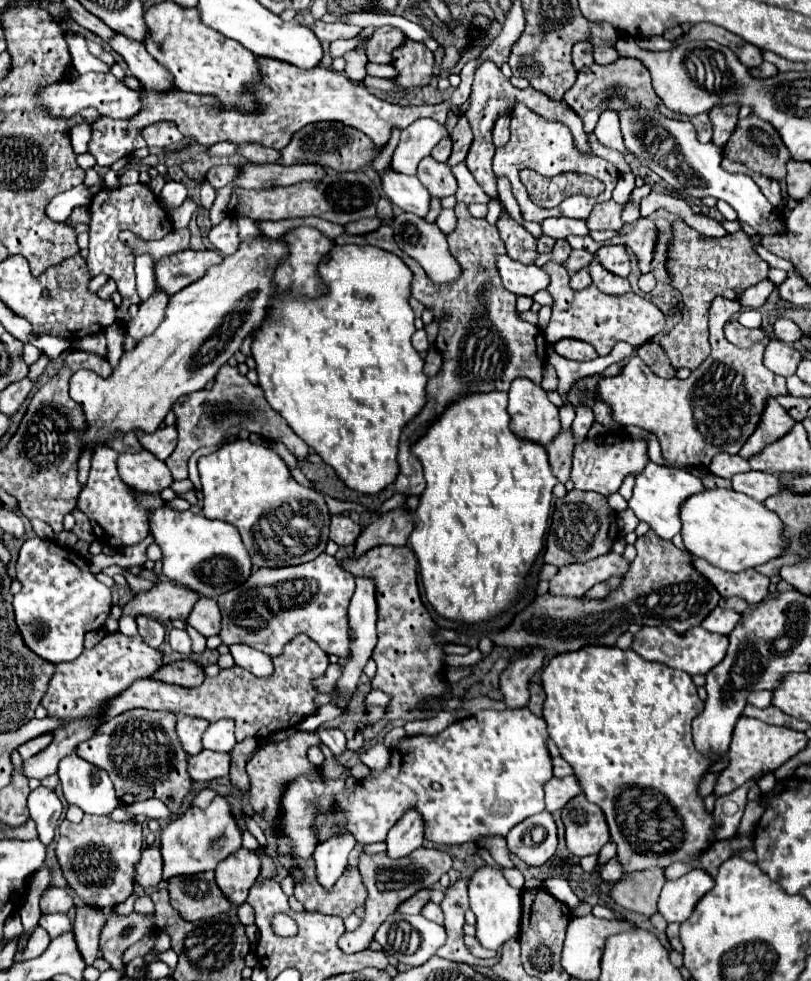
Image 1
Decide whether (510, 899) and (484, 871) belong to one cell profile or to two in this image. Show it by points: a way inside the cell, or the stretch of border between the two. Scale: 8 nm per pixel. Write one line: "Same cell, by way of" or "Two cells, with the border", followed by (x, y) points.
Same cell, by way of (492, 891)

